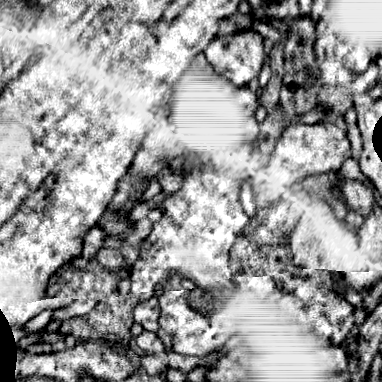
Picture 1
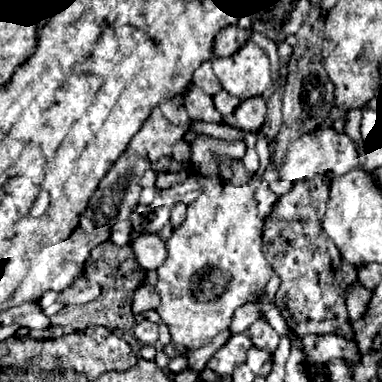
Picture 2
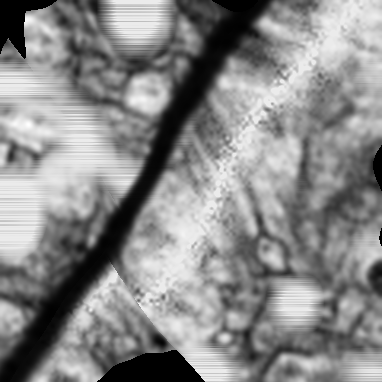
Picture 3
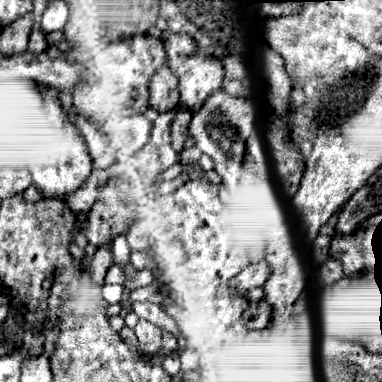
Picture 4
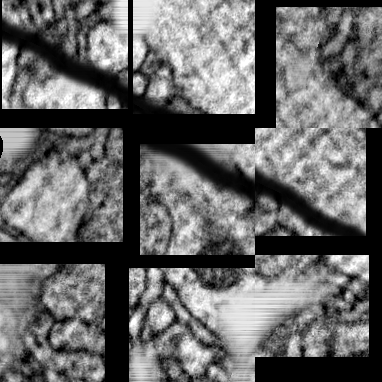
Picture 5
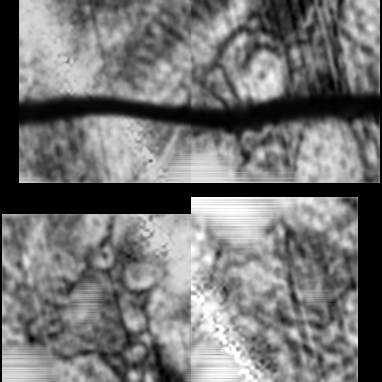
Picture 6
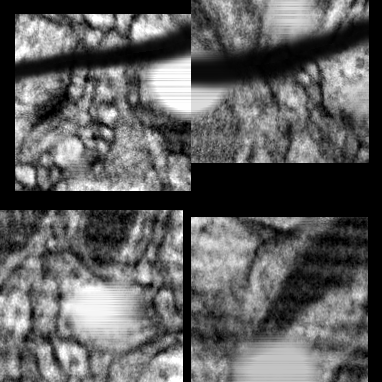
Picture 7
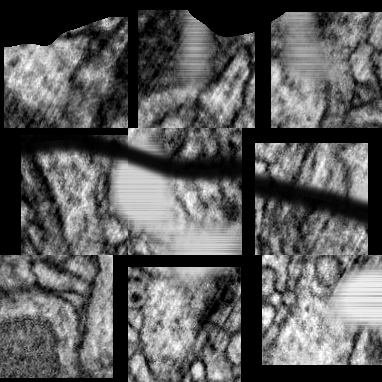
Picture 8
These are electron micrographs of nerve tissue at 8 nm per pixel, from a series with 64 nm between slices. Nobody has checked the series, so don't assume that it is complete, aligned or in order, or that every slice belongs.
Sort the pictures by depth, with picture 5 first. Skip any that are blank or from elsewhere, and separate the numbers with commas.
5, 1, 2, 6, 3, 7, 4, 8

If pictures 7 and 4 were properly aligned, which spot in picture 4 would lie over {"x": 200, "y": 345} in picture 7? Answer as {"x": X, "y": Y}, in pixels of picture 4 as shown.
{"x": 343, "y": 127}

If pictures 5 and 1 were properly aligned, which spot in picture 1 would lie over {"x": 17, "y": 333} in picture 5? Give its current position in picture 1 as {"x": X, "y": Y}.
{"x": 378, "y": 358}

